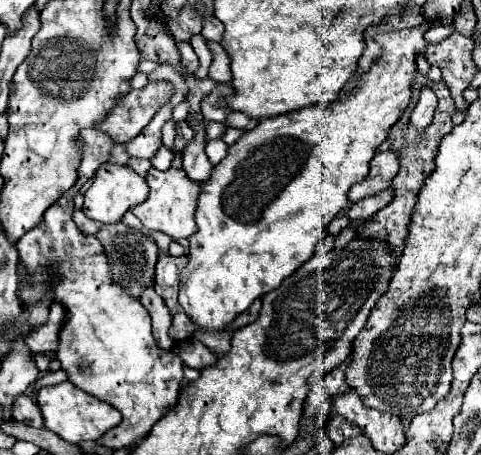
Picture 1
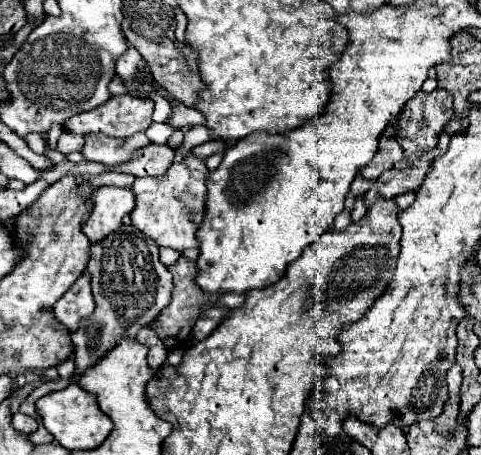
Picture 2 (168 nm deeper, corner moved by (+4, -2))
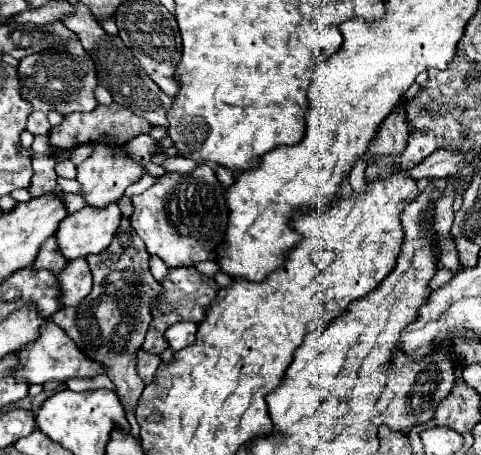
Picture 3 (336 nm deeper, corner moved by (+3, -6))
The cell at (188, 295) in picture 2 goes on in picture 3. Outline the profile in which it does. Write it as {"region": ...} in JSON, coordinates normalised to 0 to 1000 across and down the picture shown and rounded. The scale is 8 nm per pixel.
{"region":[[[405,587],[358,589],[358,593],[349,598],[349,607],[345,607],[341,615],[333,615],[333,629],[337,629],[337,646],[333,646],[333,651],[320,659],[320,668],[316,668],[316,708],[312,708],[304,747],[299,747],[299,756],[295,756],[295,769],[316,774],[316,778],[333,778],[337,769],[345,769],[341,730],[345,730],[345,721],[353,721],[358,712],[378,708],[378,703],[391,703],[391,708],[412,712],[412,708],[424,699],[428,677],[437,673],[437,664],[445,659],[449,642],[453,642],[449,615],[418,604]]]}

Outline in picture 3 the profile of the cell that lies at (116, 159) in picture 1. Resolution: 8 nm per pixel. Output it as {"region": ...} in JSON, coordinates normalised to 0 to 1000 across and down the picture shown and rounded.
{"region":[[[146,349],[119,356],[114,363],[114,376],[123,389],[139,393],[156,393],[160,382],[160,369]]]}

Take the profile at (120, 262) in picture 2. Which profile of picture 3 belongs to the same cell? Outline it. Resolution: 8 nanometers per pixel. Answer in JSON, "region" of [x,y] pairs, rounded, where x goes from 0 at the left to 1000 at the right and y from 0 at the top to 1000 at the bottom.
{"region":[[[254,479],[233,536],[216,554],[183,563],[195,607],[191,642],[158,677],[129,677],[108,695],[108,703],[133,721],[179,782],[225,809],[220,822],[237,840],[241,866],[262,905],[283,901],[287,875],[299,857],[299,840],[283,818],[283,774],[299,752],[316,703],[312,668],[333,651],[333,624],[312,602],[308,571],[312,558],[304,554],[299,527],[270,501],[270,484]]]}

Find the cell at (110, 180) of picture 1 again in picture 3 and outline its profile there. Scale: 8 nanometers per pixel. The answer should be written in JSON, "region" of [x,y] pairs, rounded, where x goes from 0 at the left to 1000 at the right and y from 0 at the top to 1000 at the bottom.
{"region":[[[241,444],[220,457],[170,457],[158,470],[141,470],[116,505],[125,558],[137,571],[158,571],[212,554],[233,532],[249,479],[254,466]]]}

